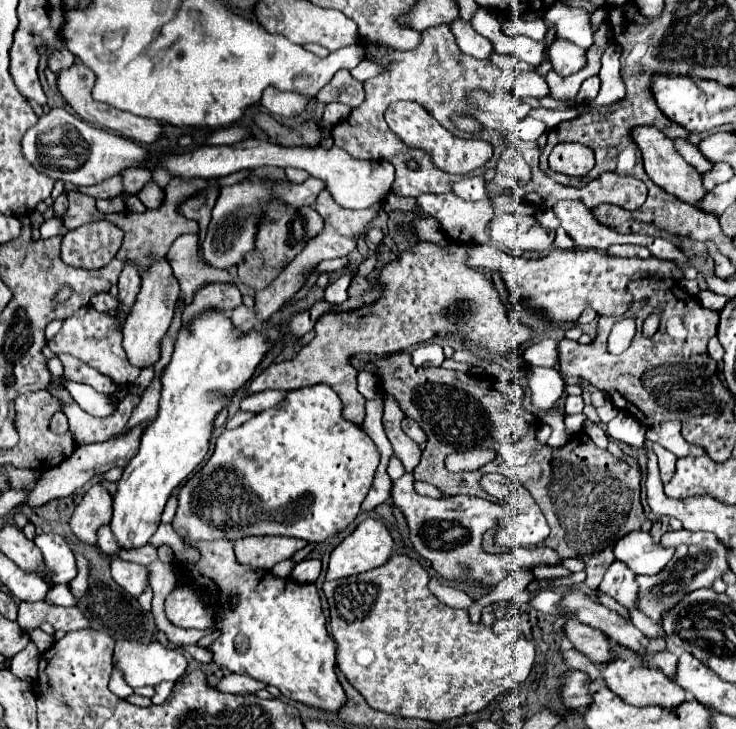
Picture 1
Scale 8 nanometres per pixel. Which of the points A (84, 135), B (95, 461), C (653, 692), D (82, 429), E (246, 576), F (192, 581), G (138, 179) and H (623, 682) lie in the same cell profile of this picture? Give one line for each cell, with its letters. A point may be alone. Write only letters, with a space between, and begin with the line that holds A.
A
B
C H
D
E F
G

